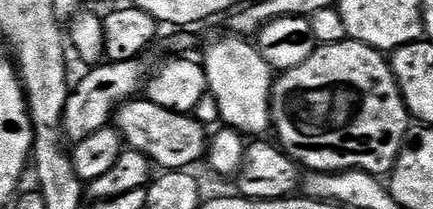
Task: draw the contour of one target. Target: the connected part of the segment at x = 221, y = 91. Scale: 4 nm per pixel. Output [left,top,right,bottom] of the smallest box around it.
[202,34,274,138]

